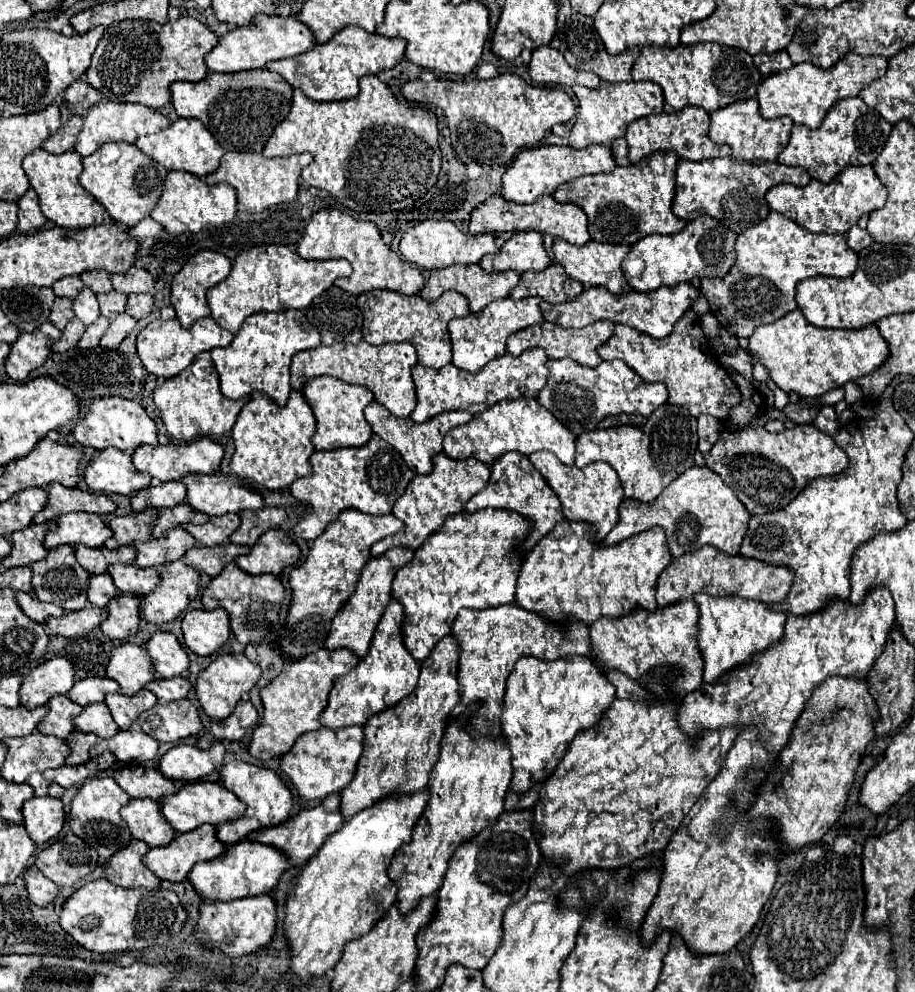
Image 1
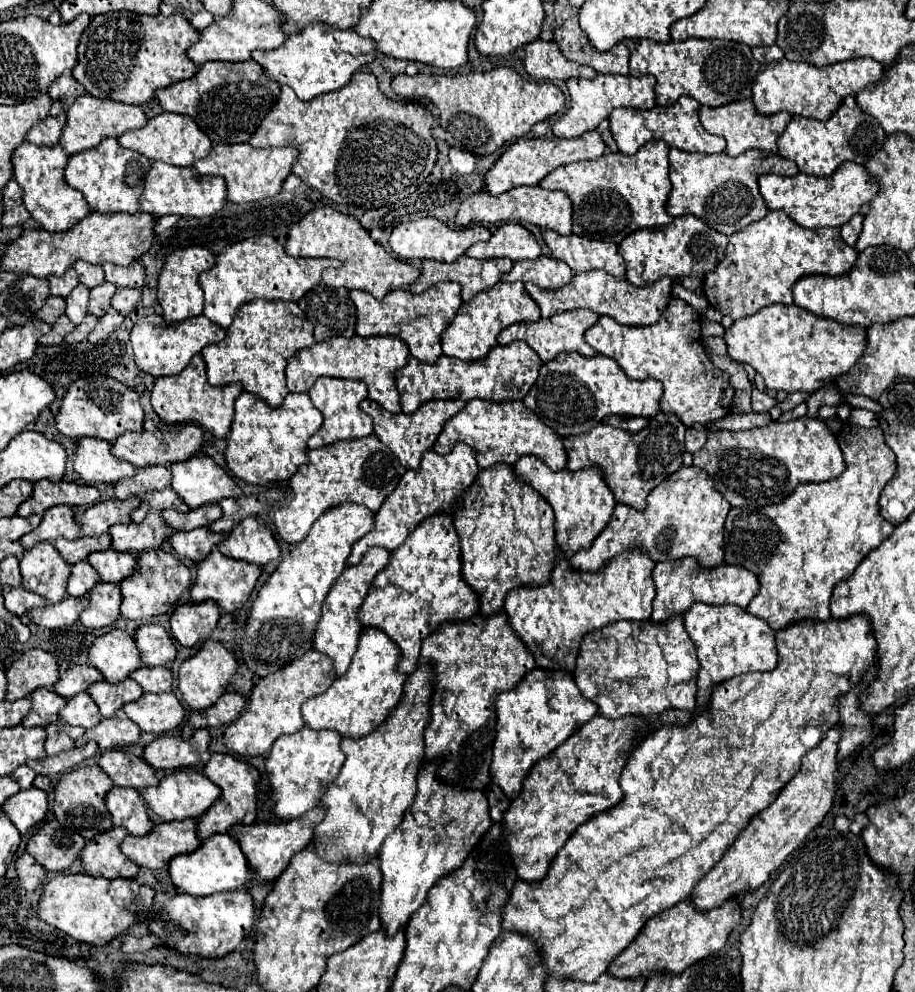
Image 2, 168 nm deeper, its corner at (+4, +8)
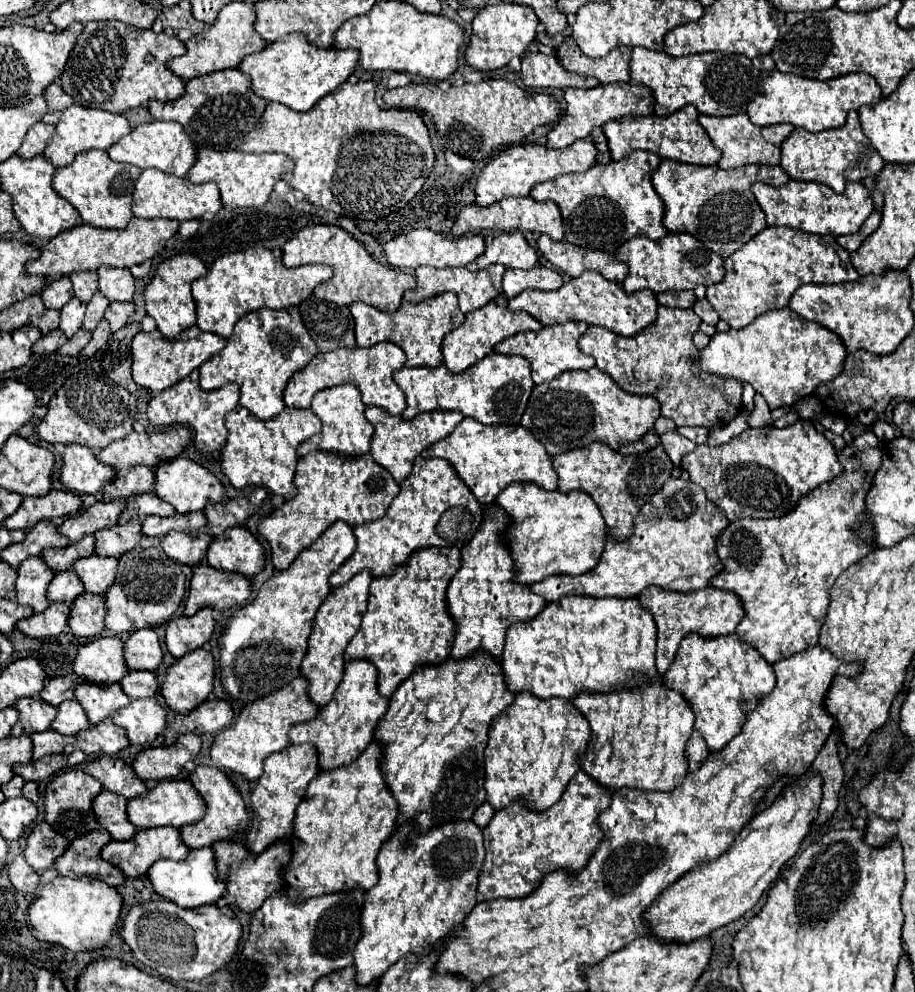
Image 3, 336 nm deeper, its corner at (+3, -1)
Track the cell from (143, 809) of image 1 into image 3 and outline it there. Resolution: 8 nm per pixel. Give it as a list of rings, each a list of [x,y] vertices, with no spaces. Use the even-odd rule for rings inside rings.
[[[102,790],[92,800],[96,820],[108,830],[114,840],[130,840],[136,834],[136,828],[126,818],[126,802],[128,800],[124,796],[108,790]]]

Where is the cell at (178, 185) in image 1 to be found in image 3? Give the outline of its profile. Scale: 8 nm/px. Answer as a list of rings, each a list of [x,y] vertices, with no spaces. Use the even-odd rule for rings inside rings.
[[[142,170],[134,184],[134,196],[132,196],[132,212],[136,218],[174,218],[174,220],[194,220],[202,218],[204,214],[218,214],[222,208],[220,194],[216,184],[204,182],[204,184],[192,184],[184,178],[164,174],[160,170]]]

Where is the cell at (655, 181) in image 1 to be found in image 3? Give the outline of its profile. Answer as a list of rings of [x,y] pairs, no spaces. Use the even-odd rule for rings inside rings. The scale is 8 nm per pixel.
[[[636,150],[622,158],[620,162],[610,162],[610,164],[596,164],[584,174],[566,174],[552,178],[548,182],[542,182],[532,188],[530,196],[534,200],[552,200],[558,204],[562,218],[564,218],[564,230],[566,230],[566,240],[582,246],[582,248],[592,248],[592,250],[604,250],[604,252],[616,252],[626,240],[634,236],[646,236],[652,240],[660,240],[668,234],[668,230],[662,224],[664,218],[664,204],[660,196],[656,194],[652,186],[652,174],[656,172],[656,166],[660,164],[660,156],[644,150]]]

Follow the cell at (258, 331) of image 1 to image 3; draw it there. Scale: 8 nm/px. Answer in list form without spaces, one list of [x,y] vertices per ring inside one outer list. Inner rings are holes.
[[[296,306],[284,310],[256,310],[242,316],[226,346],[200,366],[200,388],[216,390],[234,382],[240,386],[240,406],[260,420],[270,420],[284,408],[282,394],[292,374],[302,370],[316,352],[316,342],[310,338]]]

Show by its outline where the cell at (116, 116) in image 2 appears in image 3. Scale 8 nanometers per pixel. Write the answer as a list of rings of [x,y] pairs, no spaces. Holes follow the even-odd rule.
[[[72,104],[66,108],[56,124],[56,132],[52,134],[52,140],[48,140],[48,146],[44,148],[44,158],[50,160],[54,166],[68,166],[78,152],[86,152],[92,148],[108,150],[114,142],[118,142],[122,136],[130,132],[130,124],[122,114],[110,114],[106,110],[96,108],[84,108],[78,104]]]

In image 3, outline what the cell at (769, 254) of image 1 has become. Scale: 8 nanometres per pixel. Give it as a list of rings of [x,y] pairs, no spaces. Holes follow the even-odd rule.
[[[766,228],[756,234],[744,248],[724,260],[726,276],[720,284],[706,288],[706,298],[730,328],[744,328],[768,310],[786,308],[792,294],[802,284],[838,284],[858,280],[850,264],[850,254],[836,244],[832,236],[808,234],[792,228]]]

